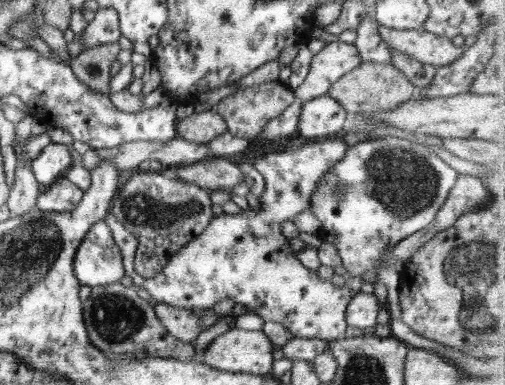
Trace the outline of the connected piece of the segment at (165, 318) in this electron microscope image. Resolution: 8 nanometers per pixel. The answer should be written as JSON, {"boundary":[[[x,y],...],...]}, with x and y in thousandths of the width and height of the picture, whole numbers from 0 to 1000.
{"boundary":[[[311,787],[305,800],[319,842],[350,883],[382,891],[400,862],[402,834],[394,818],[337,790]]]}

